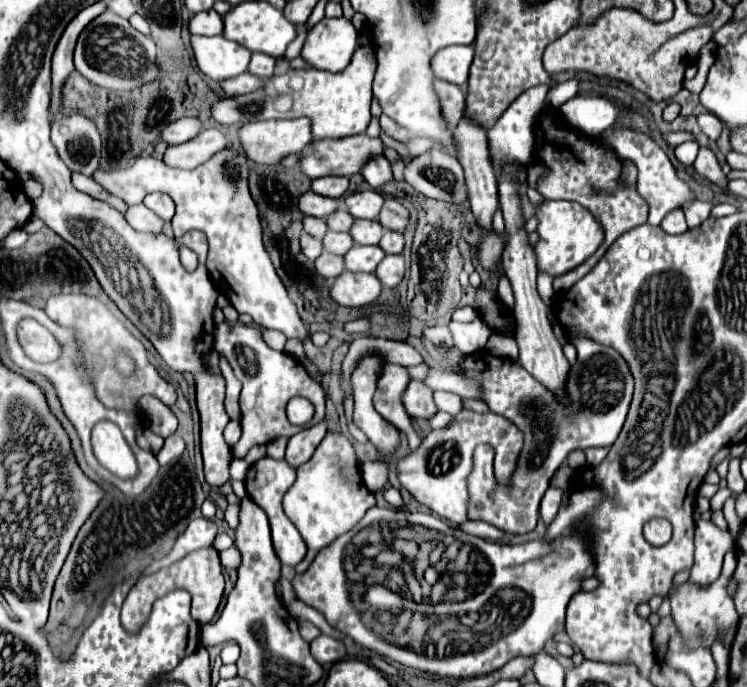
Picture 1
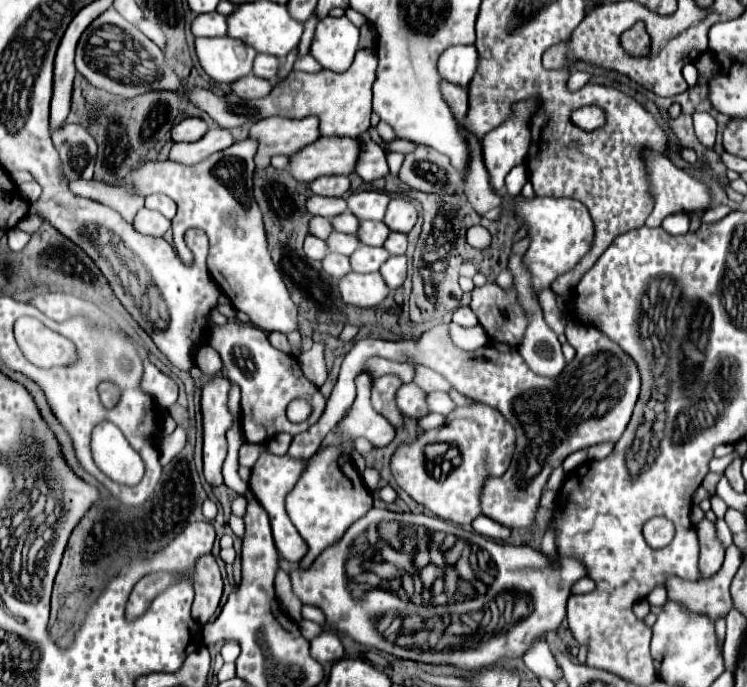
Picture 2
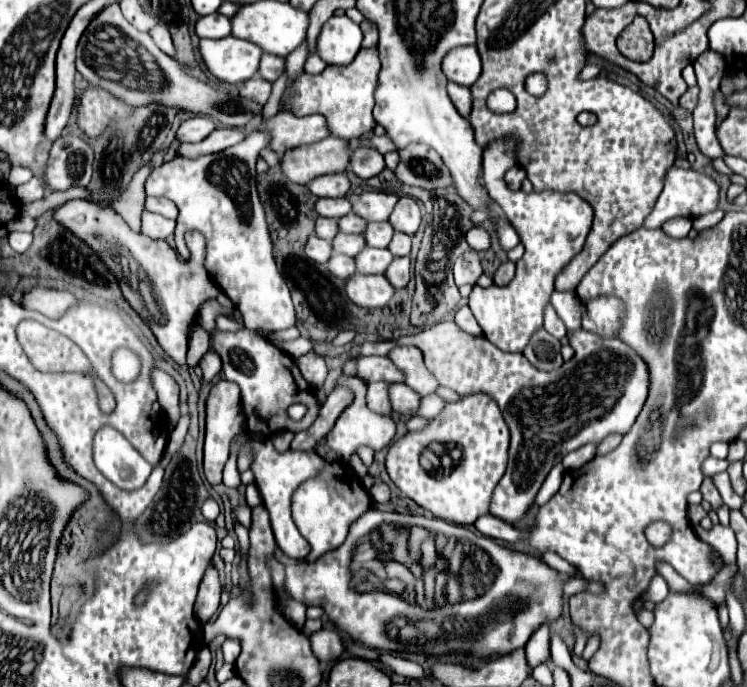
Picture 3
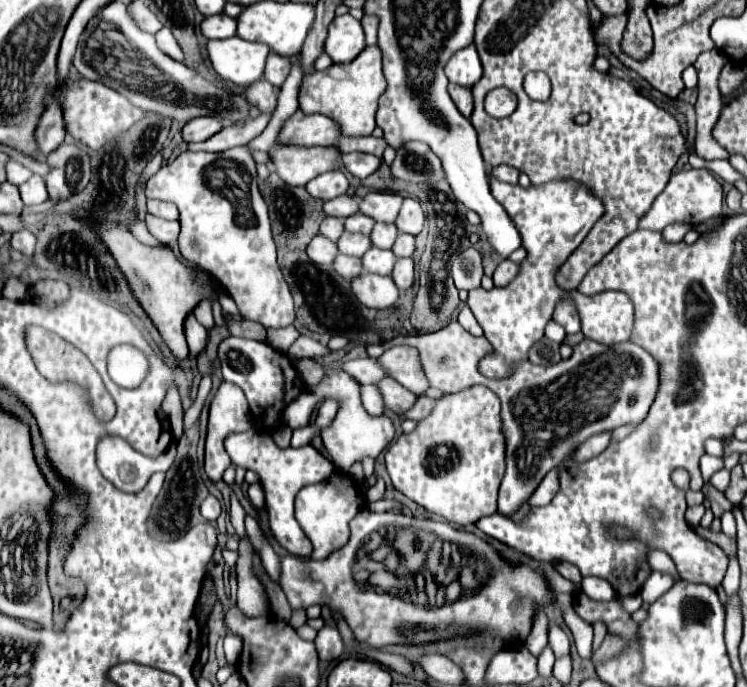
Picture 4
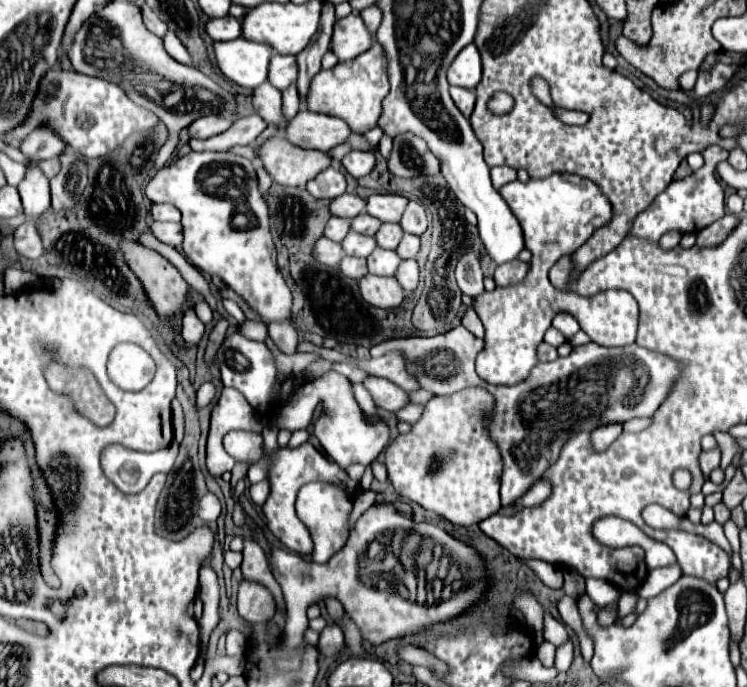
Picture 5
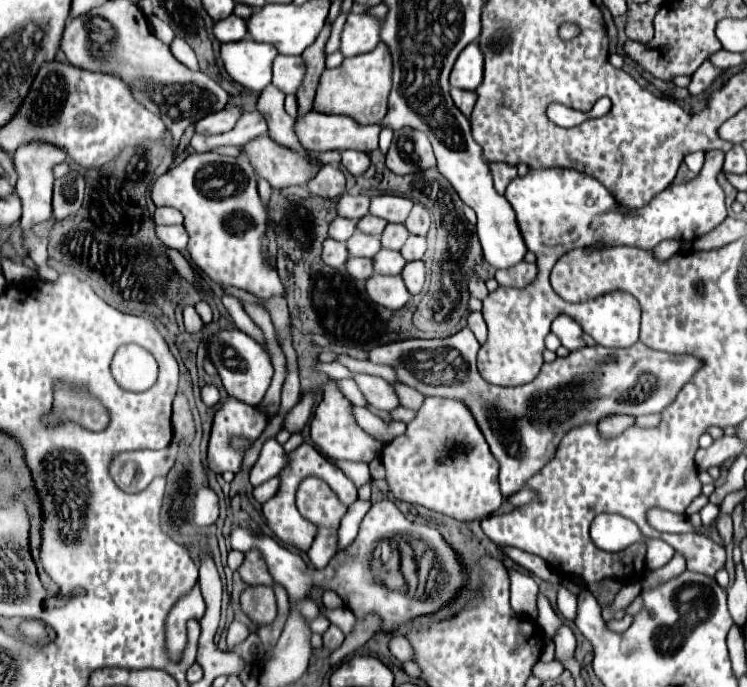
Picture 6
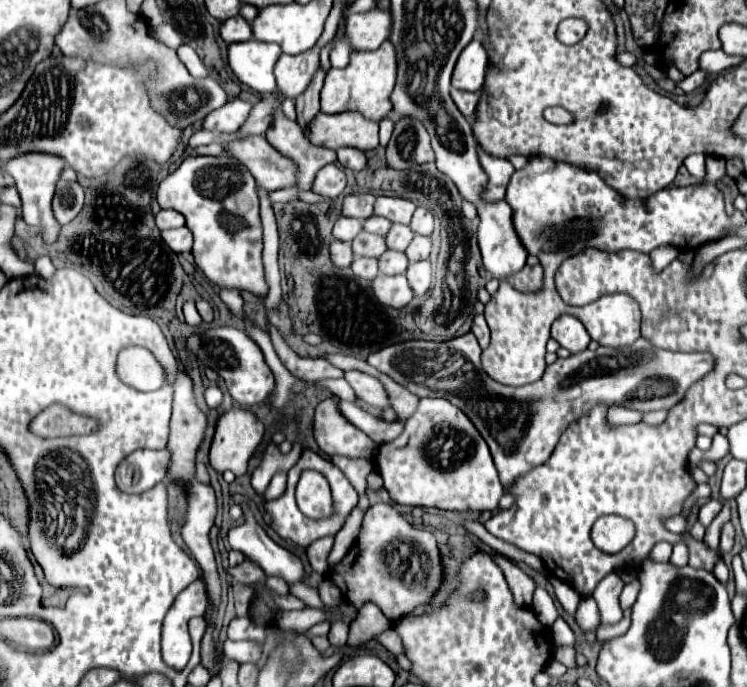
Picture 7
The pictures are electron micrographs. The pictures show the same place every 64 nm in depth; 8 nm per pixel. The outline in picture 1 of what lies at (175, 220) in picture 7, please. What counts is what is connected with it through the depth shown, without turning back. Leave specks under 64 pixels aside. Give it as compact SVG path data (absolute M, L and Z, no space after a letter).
M152 192L152 194L148 194L148 196L144 198L144 204L146 204L152 212L156 212L162 220L172 220L172 216L174 216L174 202L172 202L172 198L170 198L168 194L164 194L164 192Z

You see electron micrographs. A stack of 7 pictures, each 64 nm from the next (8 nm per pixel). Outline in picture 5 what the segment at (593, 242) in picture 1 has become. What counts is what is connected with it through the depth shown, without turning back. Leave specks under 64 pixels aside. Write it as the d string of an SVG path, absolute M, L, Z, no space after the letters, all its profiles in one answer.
M552 174L546 180L526 184L510 182L498 192L518 218L524 232L524 244L532 252L532 258L528 262L528 274L520 284L506 288L496 286L492 292L482 292L472 298L474 310L486 330L486 346L476 360L478 376L490 384L516 384L518 380L524 380L536 366L536 348L558 312L576 316L580 328L600 346L632 344L638 328L638 304L627 291L607 290L587 298L562 294L552 288L548 280L548 272L558 258L576 252L596 228L608 224L612 216L608 198L592 182L574 174Z

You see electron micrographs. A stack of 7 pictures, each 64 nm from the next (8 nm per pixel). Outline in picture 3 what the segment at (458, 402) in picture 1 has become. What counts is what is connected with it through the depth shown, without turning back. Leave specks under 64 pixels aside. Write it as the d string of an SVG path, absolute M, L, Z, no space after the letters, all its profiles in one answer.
M428 394L426 398L422 398L420 402L420 408L418 408L418 414L420 416L428 416L428 418L434 418L438 416L446 406L446 400L438 394Z

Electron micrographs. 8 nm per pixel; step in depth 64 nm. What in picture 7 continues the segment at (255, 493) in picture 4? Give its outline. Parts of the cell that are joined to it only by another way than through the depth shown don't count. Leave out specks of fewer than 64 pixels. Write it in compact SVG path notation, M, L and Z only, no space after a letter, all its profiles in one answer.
M280 471L274 475L274 478L270 480L270 484L266 486L266 490L264 490L264 500L272 500L272 498L278 498L282 492L284 492L284 488L286 488L287 482L287 472Z

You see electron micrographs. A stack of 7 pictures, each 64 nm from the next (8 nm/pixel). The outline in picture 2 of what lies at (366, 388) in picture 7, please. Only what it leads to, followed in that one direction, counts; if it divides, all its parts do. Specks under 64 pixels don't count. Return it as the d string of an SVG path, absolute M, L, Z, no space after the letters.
M414 382L402 384L402 388L396 394L396 404L402 410L402 414L410 416L410 418L422 418L428 414L426 392L422 388L418 388Z

